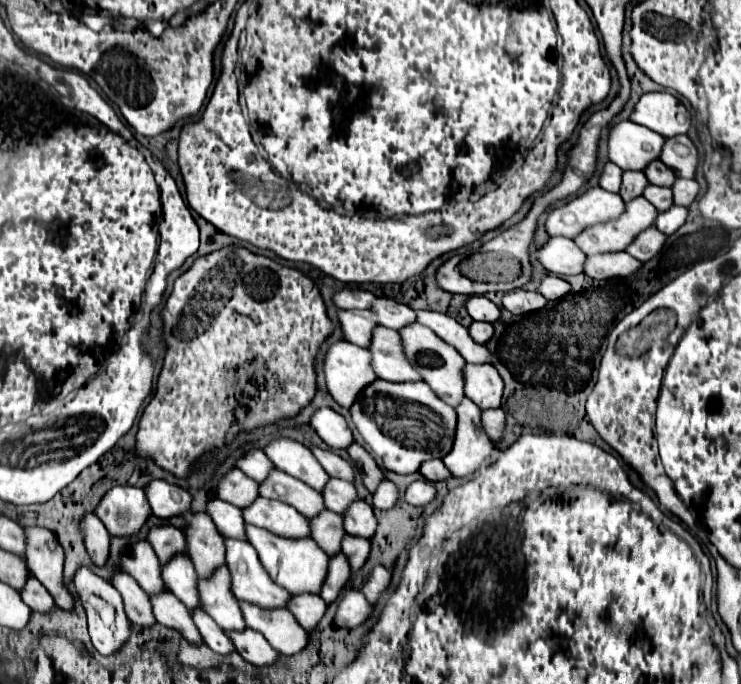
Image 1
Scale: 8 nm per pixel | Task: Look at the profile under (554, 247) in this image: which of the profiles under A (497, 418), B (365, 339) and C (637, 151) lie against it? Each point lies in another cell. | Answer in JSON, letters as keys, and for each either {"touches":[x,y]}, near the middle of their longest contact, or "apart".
{"A":"apart","B":"apart","C":"apart"}

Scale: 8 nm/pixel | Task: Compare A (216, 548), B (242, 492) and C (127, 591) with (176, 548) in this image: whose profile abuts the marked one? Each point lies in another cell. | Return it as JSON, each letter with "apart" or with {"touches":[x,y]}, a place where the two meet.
{"A":{"touches":[186,541]},"B":"apart","C":"apart"}

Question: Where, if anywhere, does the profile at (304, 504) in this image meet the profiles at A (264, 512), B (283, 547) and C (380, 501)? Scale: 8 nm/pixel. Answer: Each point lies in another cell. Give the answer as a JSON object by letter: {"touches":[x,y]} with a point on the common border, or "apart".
{"A":{"touches":[286,504]},"B":"apart","C":"apart"}

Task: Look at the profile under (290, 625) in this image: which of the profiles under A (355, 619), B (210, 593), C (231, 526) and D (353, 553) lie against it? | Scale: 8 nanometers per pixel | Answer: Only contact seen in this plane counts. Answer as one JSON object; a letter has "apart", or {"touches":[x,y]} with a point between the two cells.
{"A":"apart","B":{"touches":[243,614]},"C":"apart","D":"apart"}

